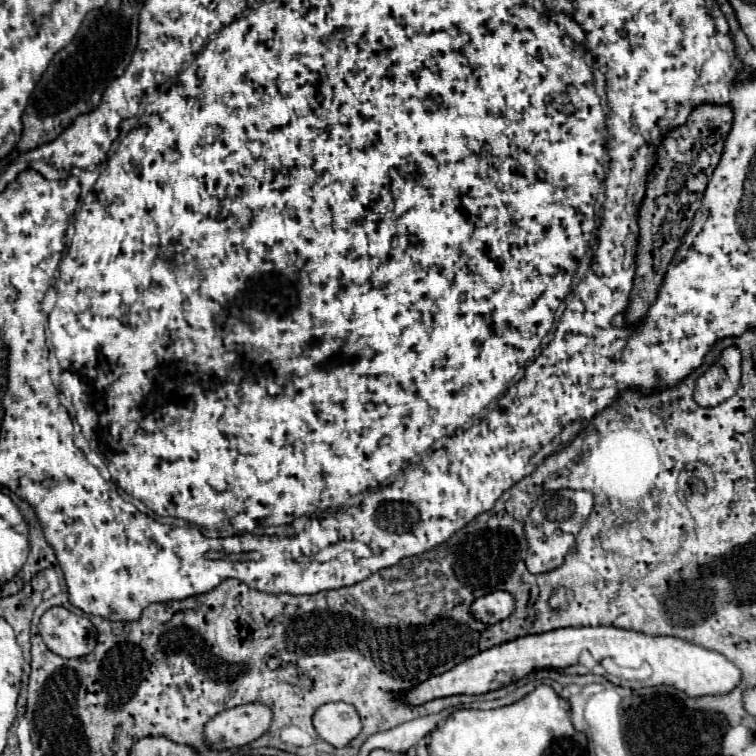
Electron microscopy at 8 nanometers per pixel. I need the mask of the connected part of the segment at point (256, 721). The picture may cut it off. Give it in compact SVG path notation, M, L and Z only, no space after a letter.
M248 703L218 713L206 723L206 741L216 751L242 747L262 737L272 723L272 709L262 703Z

